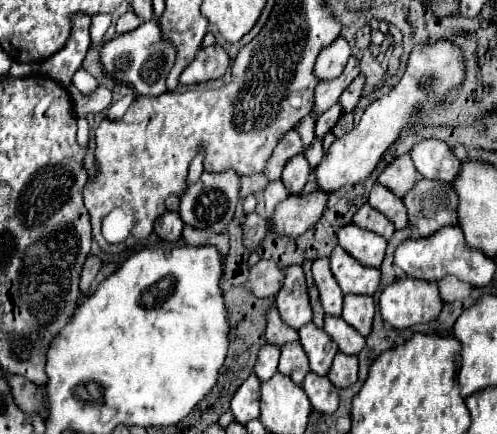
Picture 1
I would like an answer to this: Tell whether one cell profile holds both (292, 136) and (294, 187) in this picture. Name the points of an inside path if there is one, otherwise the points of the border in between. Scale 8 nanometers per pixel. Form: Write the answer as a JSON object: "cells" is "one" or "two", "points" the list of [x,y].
{"cells":"two","points":[[281,180],[282,172],[284,171],[284,168],[286,167],[288,160],[291,160],[294,156],[297,156],[298,154],[304,152]]}

